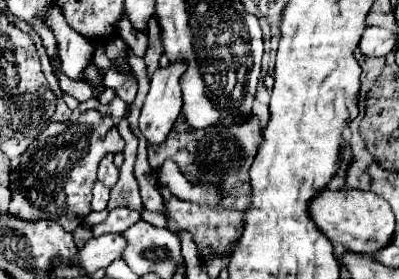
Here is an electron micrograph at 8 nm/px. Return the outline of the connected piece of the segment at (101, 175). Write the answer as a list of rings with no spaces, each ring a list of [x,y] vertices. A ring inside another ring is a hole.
[[[109,152],[109,154],[105,154],[105,156],[103,156],[103,160],[99,162],[97,178],[99,178],[101,182],[105,182],[107,186],[113,186],[113,184],[117,182],[119,172],[117,172],[117,168],[115,168],[115,164],[113,164],[113,154],[111,154],[111,152]]]

